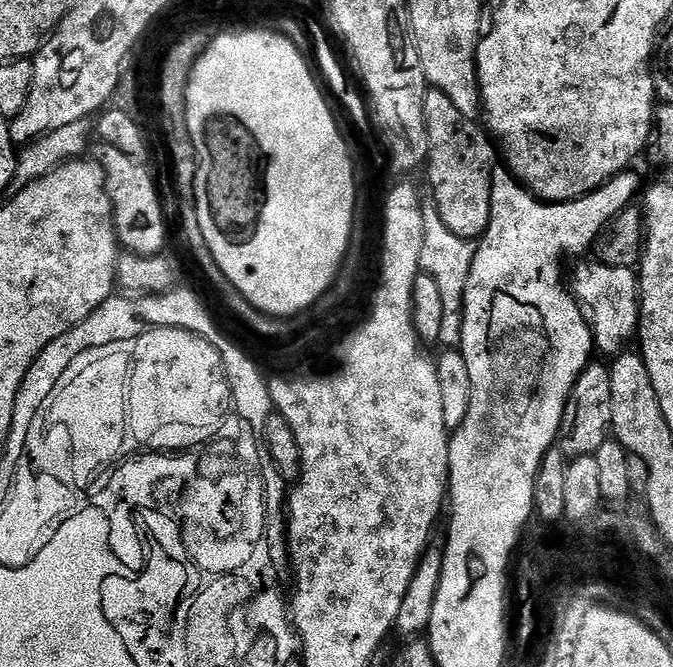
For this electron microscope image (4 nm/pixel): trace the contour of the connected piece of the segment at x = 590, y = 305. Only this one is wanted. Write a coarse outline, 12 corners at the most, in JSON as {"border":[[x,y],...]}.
{"border":[[580,264],[570,284],[612,358],[640,331],[631,268]]}

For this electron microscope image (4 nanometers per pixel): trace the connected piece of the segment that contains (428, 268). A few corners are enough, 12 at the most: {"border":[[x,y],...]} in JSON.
{"border":[[423,205],[420,270],[442,290],[445,349],[460,346],[476,244]]}

